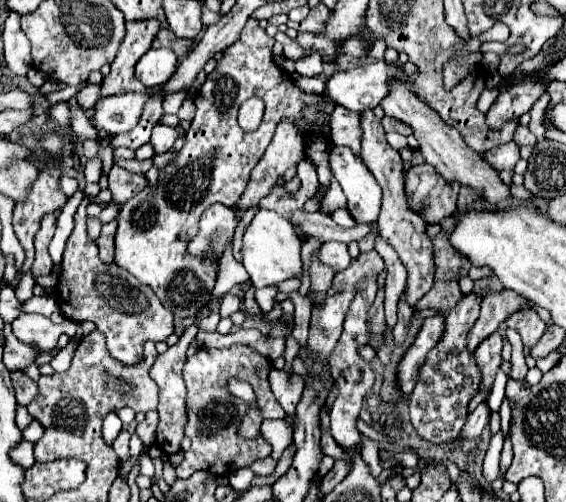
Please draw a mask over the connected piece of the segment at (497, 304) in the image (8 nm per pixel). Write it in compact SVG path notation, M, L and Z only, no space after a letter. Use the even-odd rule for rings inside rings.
M507 288L485 296L481 302L479 320L469 330L469 336L467 336L469 352L475 352L477 344L481 344L481 340L489 338L493 334L493 330L497 330L497 326L507 316L511 316L513 312L519 312L521 308L533 308L533 304L529 300L517 296L517 292L509 292Z

